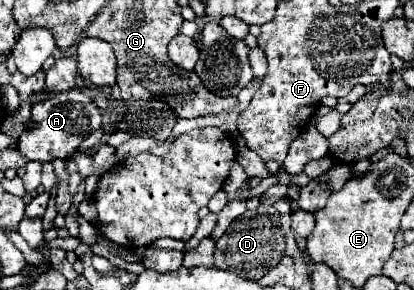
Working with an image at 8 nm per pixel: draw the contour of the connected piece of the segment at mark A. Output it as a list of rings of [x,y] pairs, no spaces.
[[[78,88],[62,94],[48,96],[44,102],[38,102],[32,106],[32,120],[36,122],[34,128],[22,132],[18,140],[18,150],[28,160],[40,160],[40,162],[52,162],[56,158],[68,160],[84,138],[88,138],[96,128],[100,128],[102,114],[96,108],[96,104]]]

